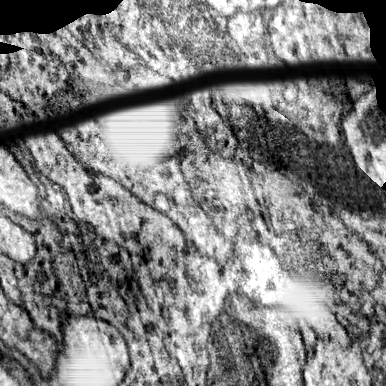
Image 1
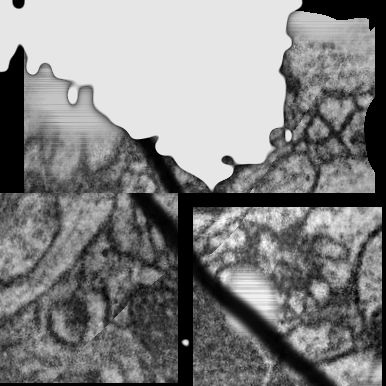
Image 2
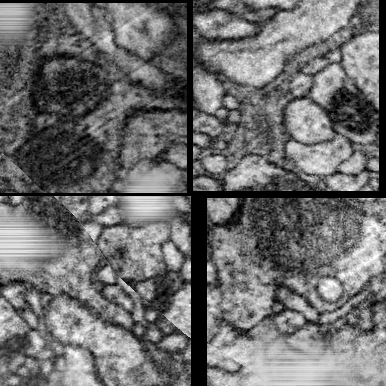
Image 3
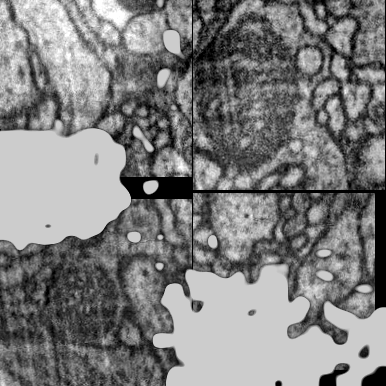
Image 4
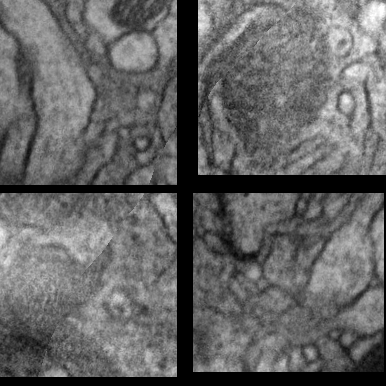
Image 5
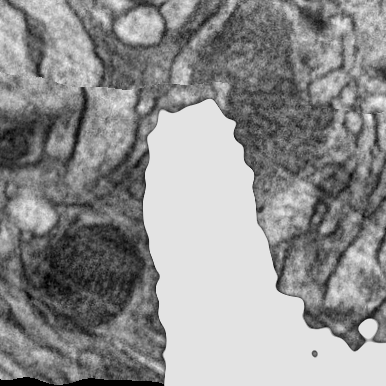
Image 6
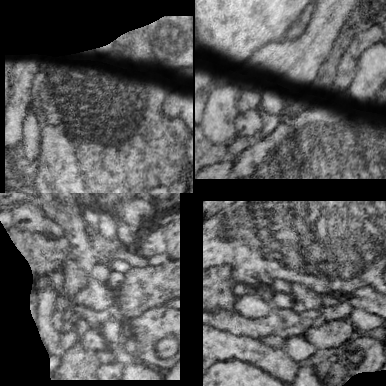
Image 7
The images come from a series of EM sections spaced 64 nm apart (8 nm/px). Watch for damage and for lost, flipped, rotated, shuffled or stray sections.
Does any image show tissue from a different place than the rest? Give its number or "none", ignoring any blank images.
1

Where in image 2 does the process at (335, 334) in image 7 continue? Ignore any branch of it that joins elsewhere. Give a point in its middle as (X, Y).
(335, 109)

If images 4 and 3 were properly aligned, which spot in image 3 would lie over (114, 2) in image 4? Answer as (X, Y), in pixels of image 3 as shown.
(339, 85)

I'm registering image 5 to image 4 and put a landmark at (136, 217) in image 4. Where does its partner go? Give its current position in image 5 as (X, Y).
(109, 212)

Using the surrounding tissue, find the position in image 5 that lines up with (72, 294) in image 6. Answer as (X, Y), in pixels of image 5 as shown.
(21, 314)

